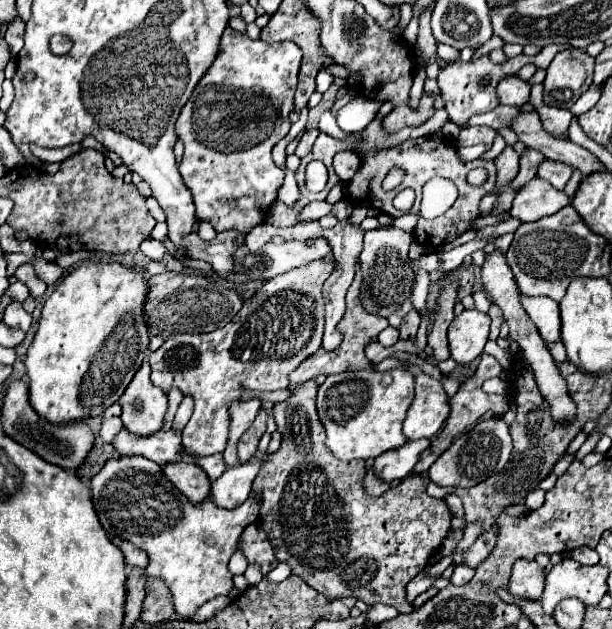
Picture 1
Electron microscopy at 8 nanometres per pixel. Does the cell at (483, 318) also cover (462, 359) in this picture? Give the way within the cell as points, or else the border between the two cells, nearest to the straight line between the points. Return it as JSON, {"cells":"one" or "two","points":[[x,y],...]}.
{"cells":"one","points":[[474,329],[472,350]]}

